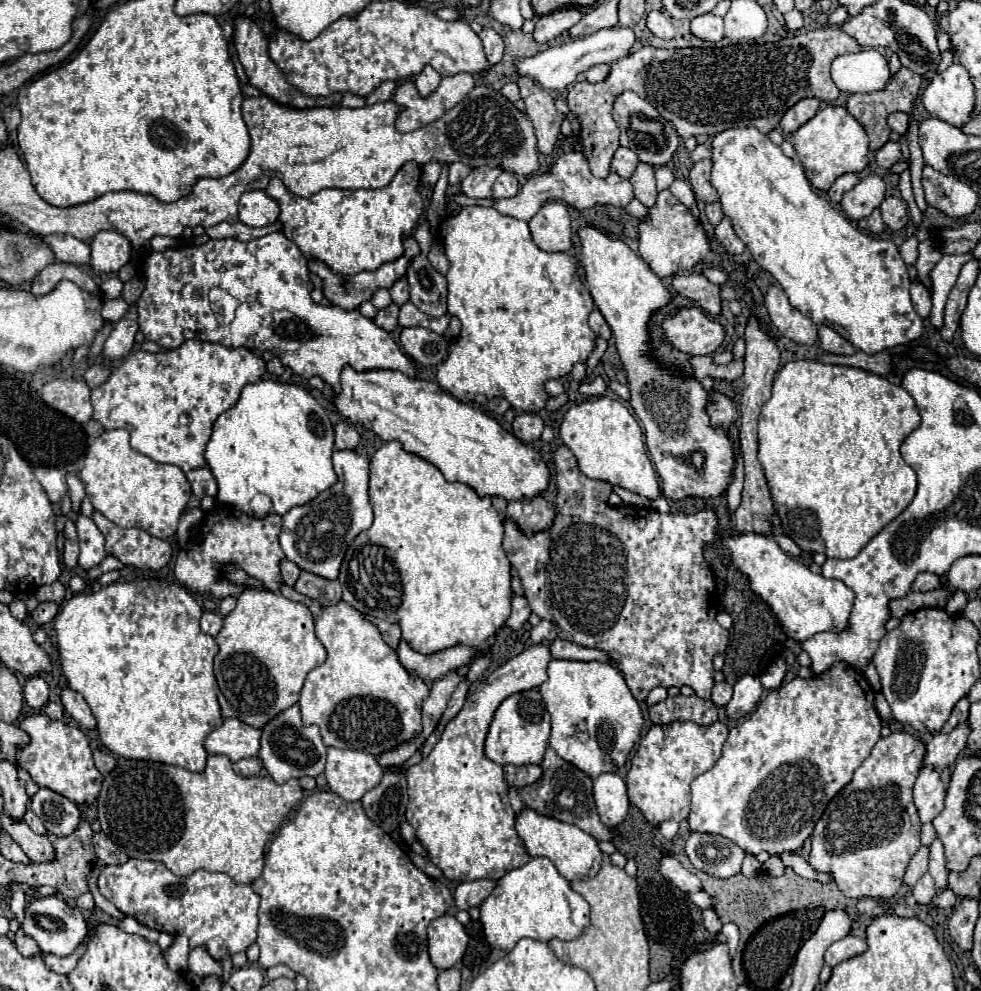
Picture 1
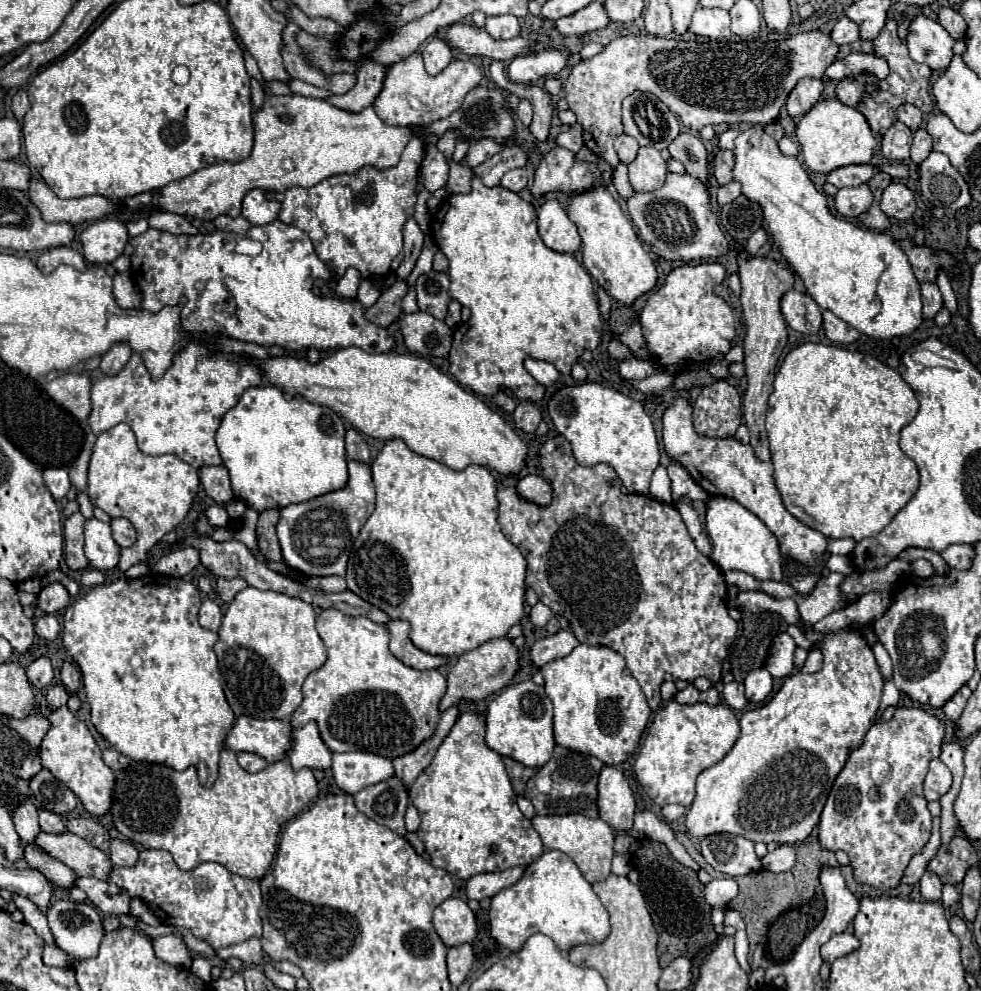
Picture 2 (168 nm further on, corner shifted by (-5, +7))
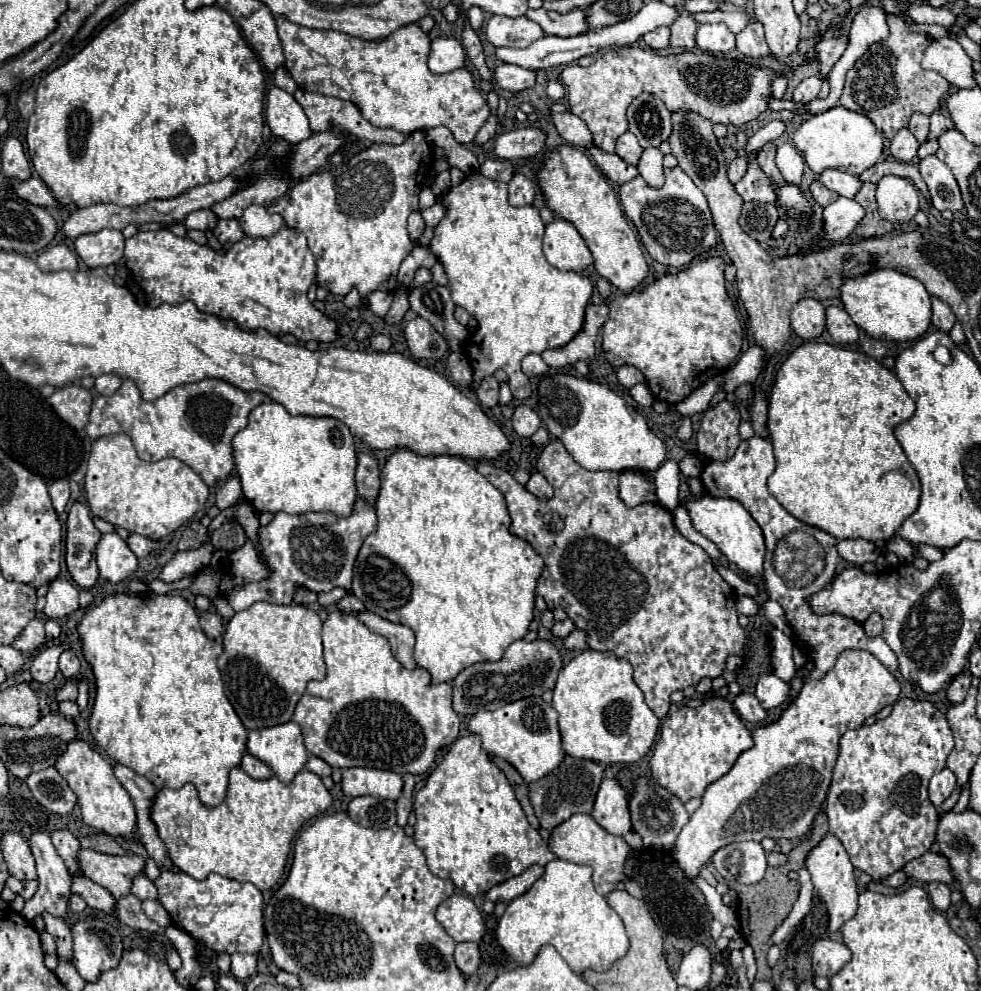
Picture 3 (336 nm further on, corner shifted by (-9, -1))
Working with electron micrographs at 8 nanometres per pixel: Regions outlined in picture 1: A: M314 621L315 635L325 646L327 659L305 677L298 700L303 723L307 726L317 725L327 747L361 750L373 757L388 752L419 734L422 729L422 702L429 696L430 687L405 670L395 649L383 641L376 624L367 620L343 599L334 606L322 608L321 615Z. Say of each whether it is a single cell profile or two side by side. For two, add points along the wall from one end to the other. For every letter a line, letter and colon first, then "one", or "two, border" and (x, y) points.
A: one

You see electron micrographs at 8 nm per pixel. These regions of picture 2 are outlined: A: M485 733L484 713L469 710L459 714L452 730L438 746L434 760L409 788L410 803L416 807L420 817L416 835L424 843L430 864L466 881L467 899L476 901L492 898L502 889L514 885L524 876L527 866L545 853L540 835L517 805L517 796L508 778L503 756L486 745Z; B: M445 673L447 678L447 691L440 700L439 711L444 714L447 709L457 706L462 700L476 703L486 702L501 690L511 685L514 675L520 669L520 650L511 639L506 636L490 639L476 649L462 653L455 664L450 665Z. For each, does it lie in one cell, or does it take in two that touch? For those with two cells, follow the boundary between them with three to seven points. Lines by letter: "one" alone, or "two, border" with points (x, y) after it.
A: two, border (526, 866), (517, 865), (498, 871), (481, 872), (475, 874), (466, 882)
B: one

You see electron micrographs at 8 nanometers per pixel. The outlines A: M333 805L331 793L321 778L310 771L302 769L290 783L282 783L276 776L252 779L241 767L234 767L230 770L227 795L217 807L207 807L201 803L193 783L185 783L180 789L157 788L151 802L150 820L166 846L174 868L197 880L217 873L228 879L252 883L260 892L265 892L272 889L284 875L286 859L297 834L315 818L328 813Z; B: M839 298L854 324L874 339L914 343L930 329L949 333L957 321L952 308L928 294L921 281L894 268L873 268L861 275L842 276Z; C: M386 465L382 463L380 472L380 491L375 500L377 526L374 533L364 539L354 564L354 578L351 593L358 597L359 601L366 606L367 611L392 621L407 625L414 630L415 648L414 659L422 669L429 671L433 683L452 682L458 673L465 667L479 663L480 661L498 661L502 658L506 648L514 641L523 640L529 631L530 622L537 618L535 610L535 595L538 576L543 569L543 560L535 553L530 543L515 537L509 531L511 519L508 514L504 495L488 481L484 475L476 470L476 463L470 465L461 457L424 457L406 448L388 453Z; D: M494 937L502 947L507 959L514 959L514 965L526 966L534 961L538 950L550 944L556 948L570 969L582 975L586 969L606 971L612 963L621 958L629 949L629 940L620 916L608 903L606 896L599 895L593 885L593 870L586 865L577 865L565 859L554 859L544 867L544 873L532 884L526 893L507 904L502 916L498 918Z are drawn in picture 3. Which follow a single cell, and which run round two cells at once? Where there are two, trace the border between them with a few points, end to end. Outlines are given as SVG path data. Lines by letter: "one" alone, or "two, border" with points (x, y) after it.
A: one
B: two, border (931, 296), (930, 325), (932, 328)
C: one
D: one

